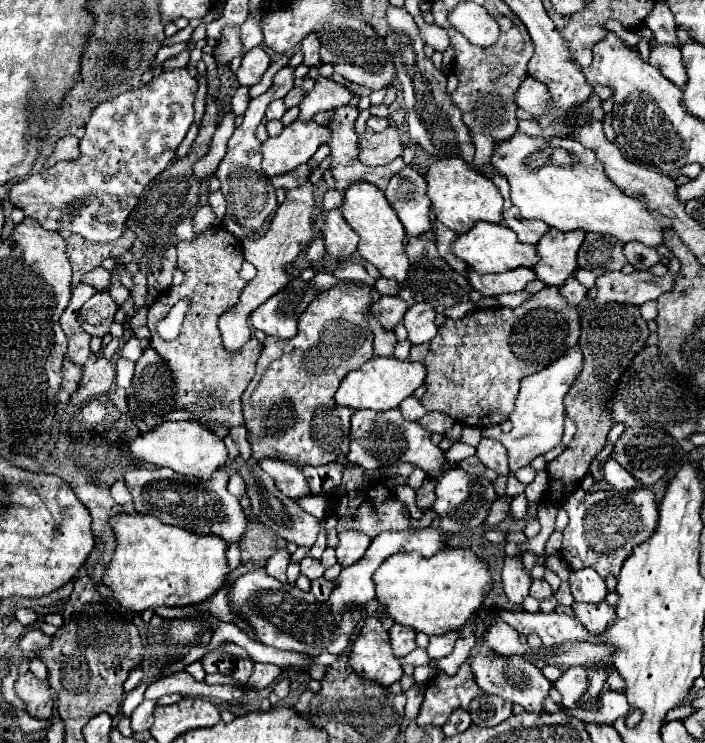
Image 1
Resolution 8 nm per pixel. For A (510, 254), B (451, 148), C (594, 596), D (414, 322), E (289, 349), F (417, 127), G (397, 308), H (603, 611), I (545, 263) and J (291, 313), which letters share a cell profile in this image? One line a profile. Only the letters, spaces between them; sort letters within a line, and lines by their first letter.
A
B F
C
D
E
G
H
I
J

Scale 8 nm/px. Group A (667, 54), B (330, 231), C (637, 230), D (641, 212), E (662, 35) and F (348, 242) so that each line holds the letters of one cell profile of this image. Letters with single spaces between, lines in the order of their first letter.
A
B F
C D
E

